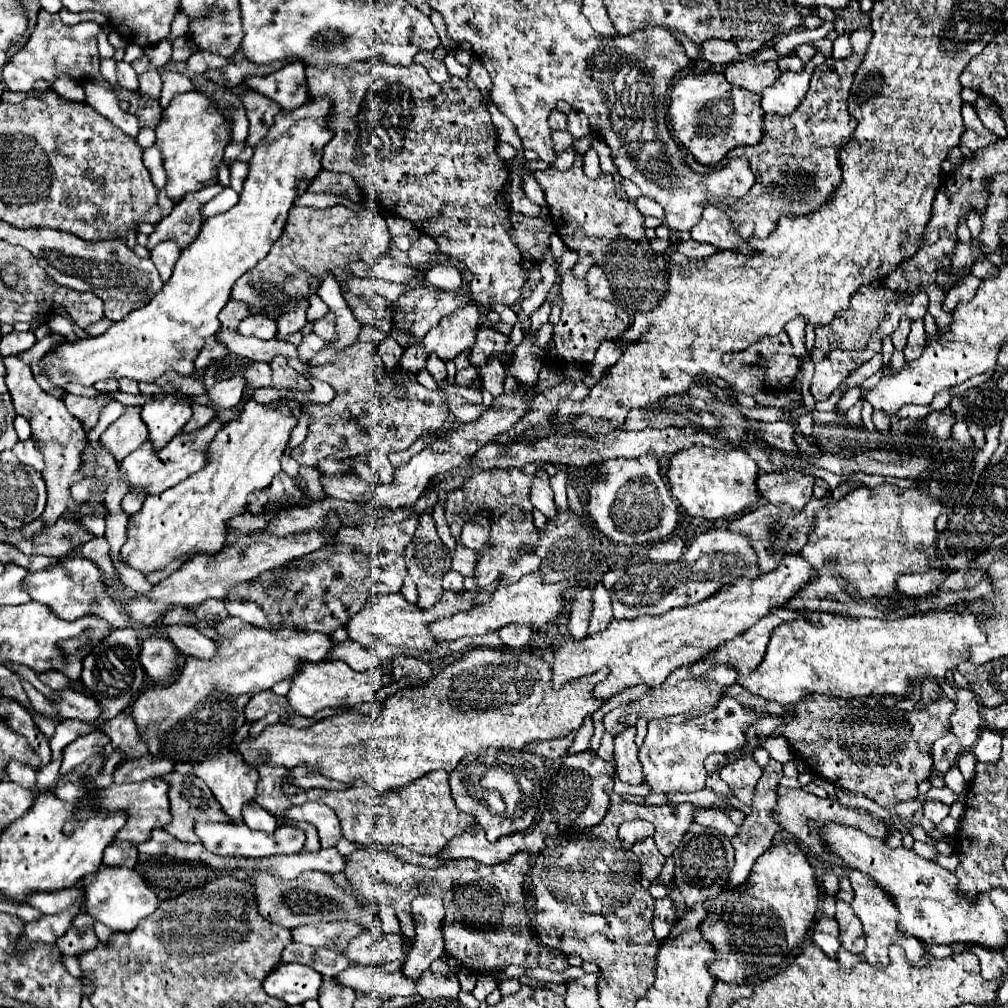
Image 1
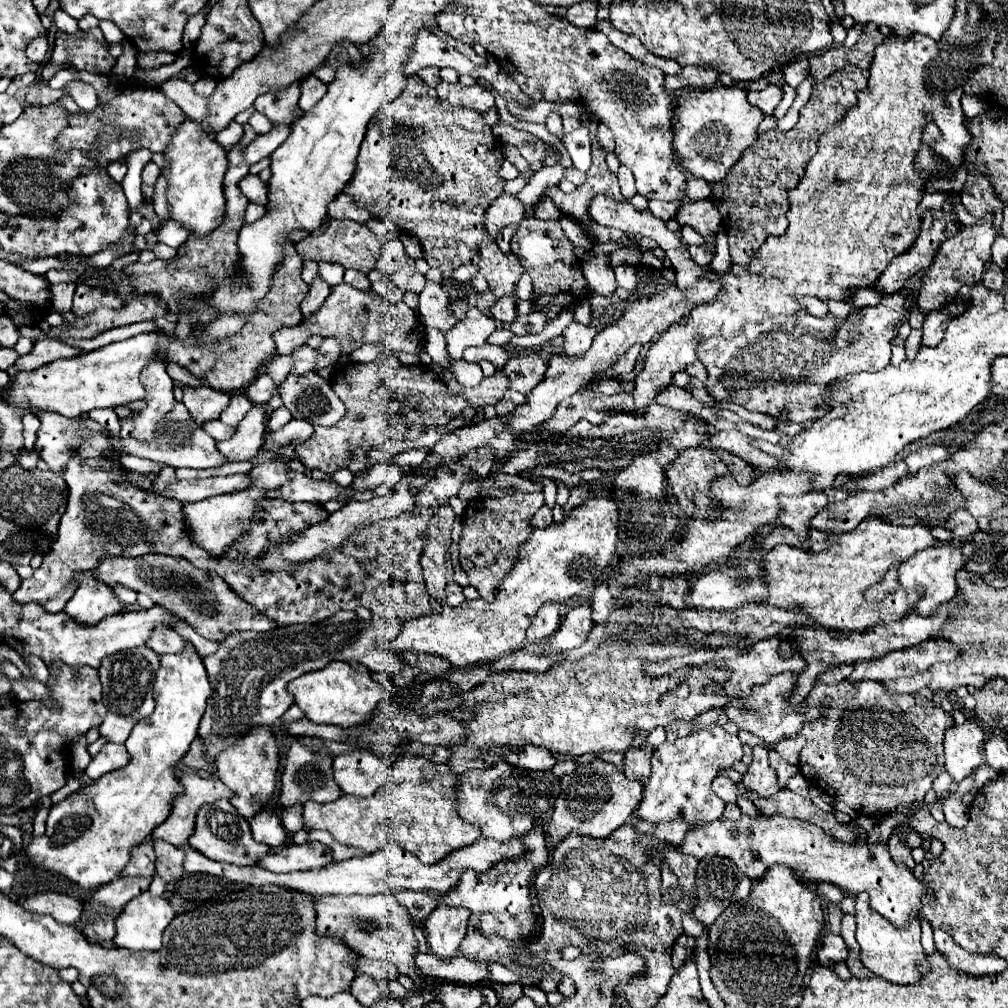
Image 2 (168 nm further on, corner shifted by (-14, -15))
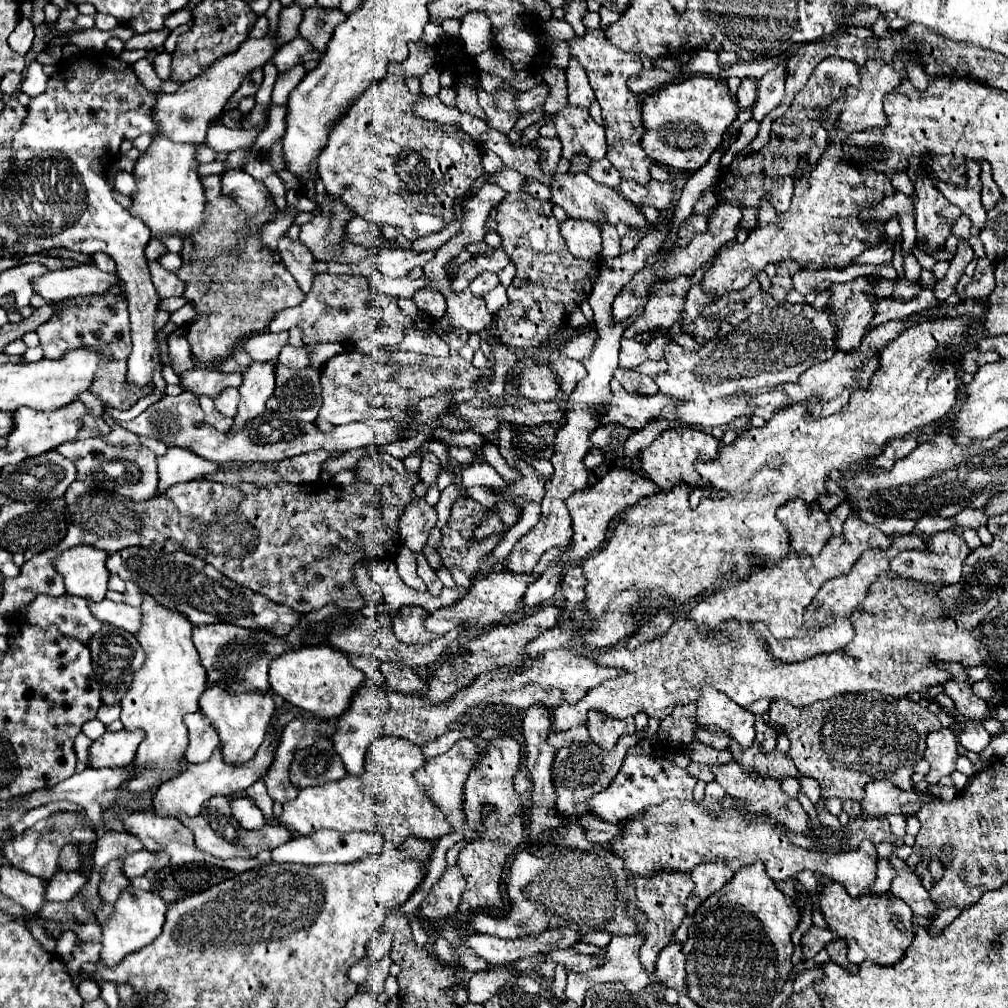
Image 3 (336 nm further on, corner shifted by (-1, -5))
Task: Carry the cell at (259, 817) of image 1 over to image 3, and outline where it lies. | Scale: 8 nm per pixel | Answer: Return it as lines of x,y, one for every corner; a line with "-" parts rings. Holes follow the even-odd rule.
243,796
243,798
233,798
231,800
231,810
235,820
245,828
245,830
257,830
259,826
265,824
263,812
257,808
255,800

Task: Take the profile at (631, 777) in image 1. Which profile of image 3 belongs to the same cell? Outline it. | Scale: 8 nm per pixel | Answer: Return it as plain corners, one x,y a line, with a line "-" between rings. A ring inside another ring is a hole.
593,712
589,716
589,722
587,722
587,730
589,730
589,736
591,740
603,748
603,750
613,750
617,740
621,736
627,736
627,734
633,734
635,732
635,724
633,724
633,718
627,718
627,720
613,720
613,718
605,718
605,716
599,716
597,712

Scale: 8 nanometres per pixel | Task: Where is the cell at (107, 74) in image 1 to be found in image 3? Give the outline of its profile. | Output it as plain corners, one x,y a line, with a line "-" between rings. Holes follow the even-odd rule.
95,14
95,28
99,30
105,30
105,32
111,32
119,22
115,20
115,16
109,16
109,14

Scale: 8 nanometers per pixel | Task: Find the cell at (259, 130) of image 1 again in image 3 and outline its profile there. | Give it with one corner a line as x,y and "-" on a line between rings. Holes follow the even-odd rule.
297,36
297,38
293,38
291,42
287,42
279,48
271,62
277,66
279,74
283,74
283,72
291,70
295,64
301,64
301,62
307,62
307,60
319,60
321,56
323,54
315,52
311,48
311,44
307,44
303,38

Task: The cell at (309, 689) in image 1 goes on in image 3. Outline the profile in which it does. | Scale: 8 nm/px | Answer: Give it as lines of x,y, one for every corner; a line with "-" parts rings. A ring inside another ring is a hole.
305,646
275,658
275,662
269,666
269,682
271,688
291,706
321,718
337,718
347,710
351,698
359,692
363,674
351,666
345,652
333,646

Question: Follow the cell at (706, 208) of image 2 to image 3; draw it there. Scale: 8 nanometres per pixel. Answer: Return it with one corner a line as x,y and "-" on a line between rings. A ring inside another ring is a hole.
621,180
619,186
621,194
635,202
635,204
645,204
645,206
653,206
657,210
669,210
675,204
675,194
677,194
677,186
673,182
657,182
651,180
647,186
635,184
633,180

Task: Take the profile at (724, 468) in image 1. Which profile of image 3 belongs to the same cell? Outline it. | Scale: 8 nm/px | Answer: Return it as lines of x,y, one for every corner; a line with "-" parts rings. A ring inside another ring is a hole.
671,428
665,430
649,448
641,450
639,460
641,460
641,468
645,470
647,478
653,480
659,488
675,488
679,482
689,482
689,484
697,484
699,482
699,474
695,470
697,462
711,462
717,458
719,454
719,440
713,438
711,434
697,430
697,428

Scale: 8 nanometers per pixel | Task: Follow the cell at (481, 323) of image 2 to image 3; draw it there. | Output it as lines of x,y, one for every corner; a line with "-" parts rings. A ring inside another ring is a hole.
463,290
455,294
457,298
445,298
447,310
445,316
441,318
443,330
465,328
469,332
479,332
491,324
493,314
487,312
483,298
475,296
471,290

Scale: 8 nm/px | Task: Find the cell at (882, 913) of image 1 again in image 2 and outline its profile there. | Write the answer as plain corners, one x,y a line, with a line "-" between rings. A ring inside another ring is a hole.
868,894
856,896
856,940
862,948
860,960
862,964
876,976
892,984
914,984
928,972
927,955
921,944
921,925
918,920
912,920
904,928
894,928
884,916
872,912
868,906

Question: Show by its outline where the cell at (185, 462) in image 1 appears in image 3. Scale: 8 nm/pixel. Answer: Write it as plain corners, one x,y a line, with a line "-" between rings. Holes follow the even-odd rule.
253,362
249,370
243,374
243,384
239,386
241,400
233,426
229,428
229,434
239,432
249,420
265,412
265,404
273,396
273,386
275,386
273,362
265,362
265,364

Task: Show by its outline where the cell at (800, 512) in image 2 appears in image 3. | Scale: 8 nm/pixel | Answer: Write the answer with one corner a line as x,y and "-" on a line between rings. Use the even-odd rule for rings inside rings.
791,500
777,510
777,518
789,534
789,542
797,554
817,554
821,546
831,538
827,514
819,504
805,504

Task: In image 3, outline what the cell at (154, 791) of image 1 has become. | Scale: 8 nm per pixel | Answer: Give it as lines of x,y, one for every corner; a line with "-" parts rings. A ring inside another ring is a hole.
271,730
267,734
267,740
263,742
263,746
257,750
255,758
251,762
241,764
241,766
227,766
221,758
221,750
217,748
211,756
211,760
207,760
203,764
187,764
187,770
183,770
175,778
163,782
153,796
153,812
159,816
169,816
169,818
179,818
181,814
197,816
199,810
203,808
203,804
207,802
207,798
211,798
215,794
233,796
245,788
249,788
253,782
257,782
267,772
267,768
271,766
273,754
275,754
275,744
273,744

